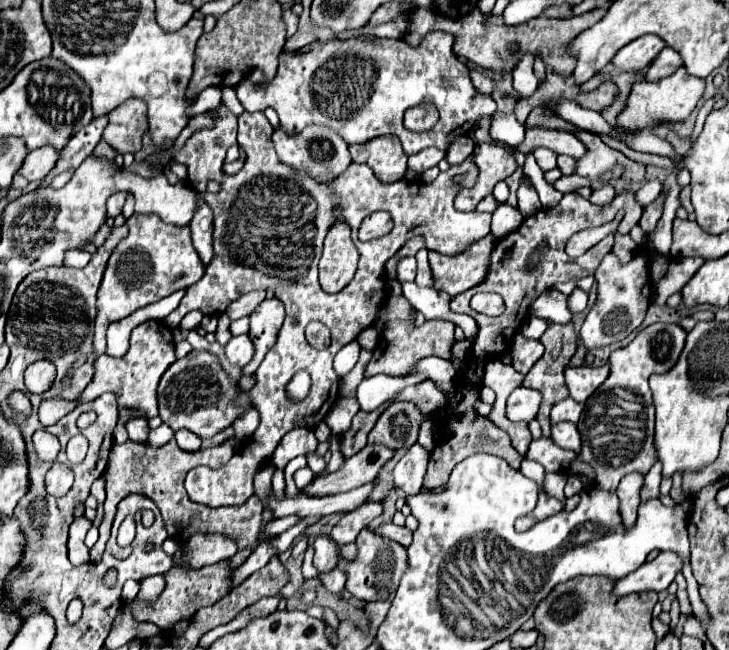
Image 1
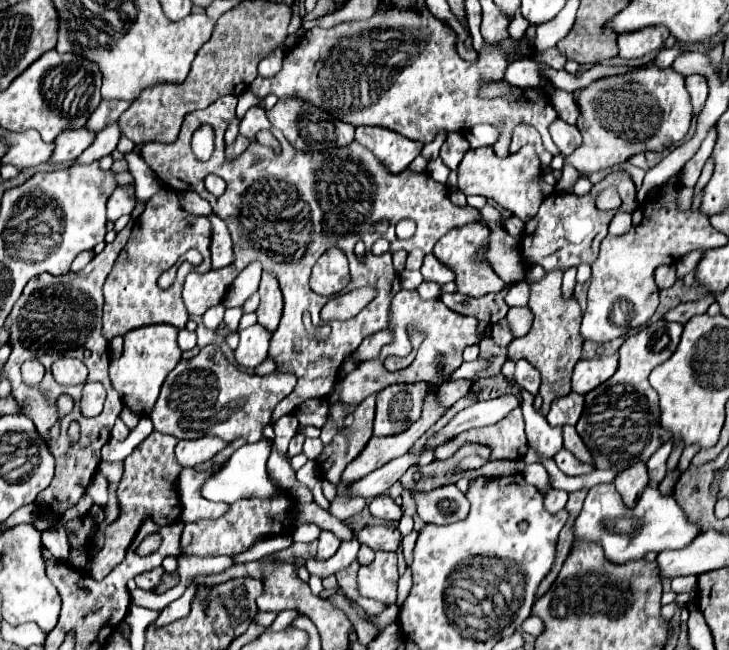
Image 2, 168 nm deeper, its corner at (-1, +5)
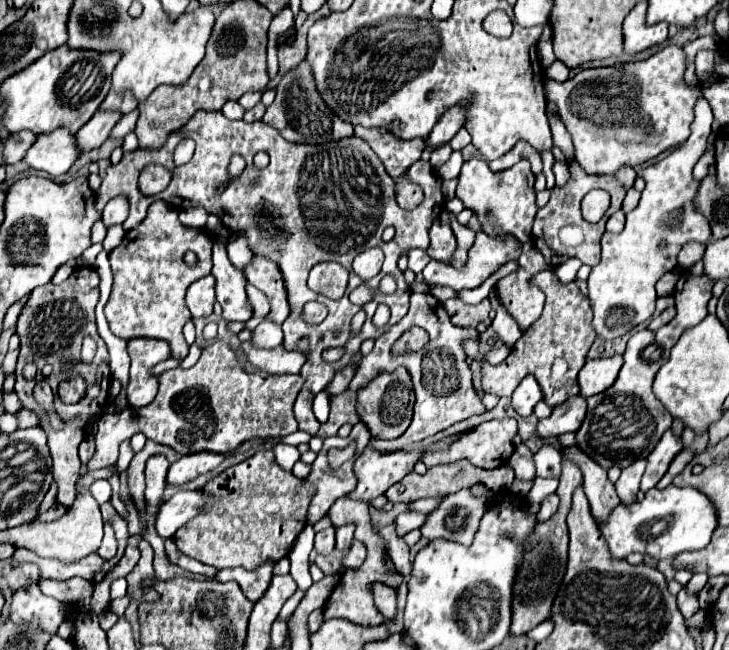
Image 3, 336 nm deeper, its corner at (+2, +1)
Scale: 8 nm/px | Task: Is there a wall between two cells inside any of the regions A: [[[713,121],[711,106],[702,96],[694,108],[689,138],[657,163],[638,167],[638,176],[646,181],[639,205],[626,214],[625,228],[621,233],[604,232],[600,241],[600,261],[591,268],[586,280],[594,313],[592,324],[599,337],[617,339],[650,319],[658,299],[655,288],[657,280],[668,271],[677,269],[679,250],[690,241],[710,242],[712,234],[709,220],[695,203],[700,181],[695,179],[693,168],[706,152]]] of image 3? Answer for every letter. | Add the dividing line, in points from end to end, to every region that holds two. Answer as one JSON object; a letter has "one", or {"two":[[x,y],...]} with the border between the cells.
{"A":"one"}

